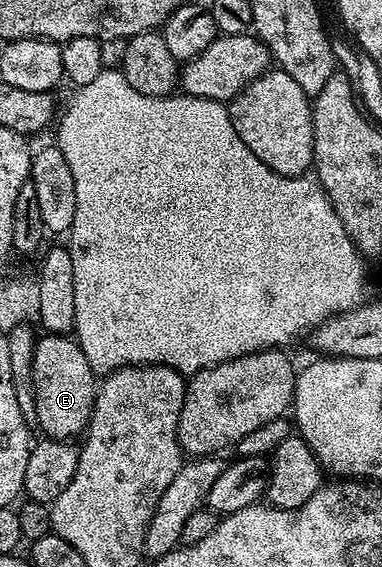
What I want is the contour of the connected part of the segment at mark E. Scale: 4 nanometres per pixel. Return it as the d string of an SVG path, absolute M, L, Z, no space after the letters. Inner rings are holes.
M46 334L43 337L34 346L32 411L49 439L69 441L87 431L90 415L94 412L96 374L88 358L84 358L84 350L77 339L66 334Z

